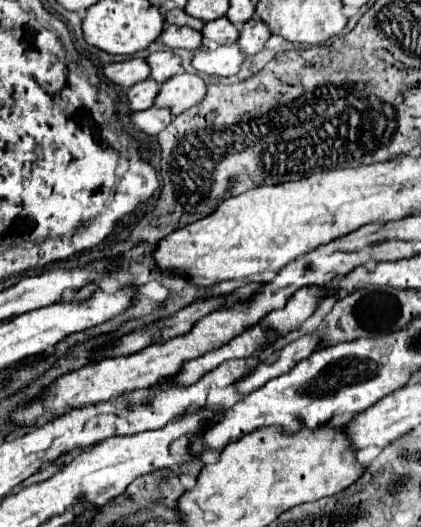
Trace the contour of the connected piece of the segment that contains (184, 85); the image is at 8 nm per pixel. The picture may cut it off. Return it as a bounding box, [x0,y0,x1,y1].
[154,72,206,116]

